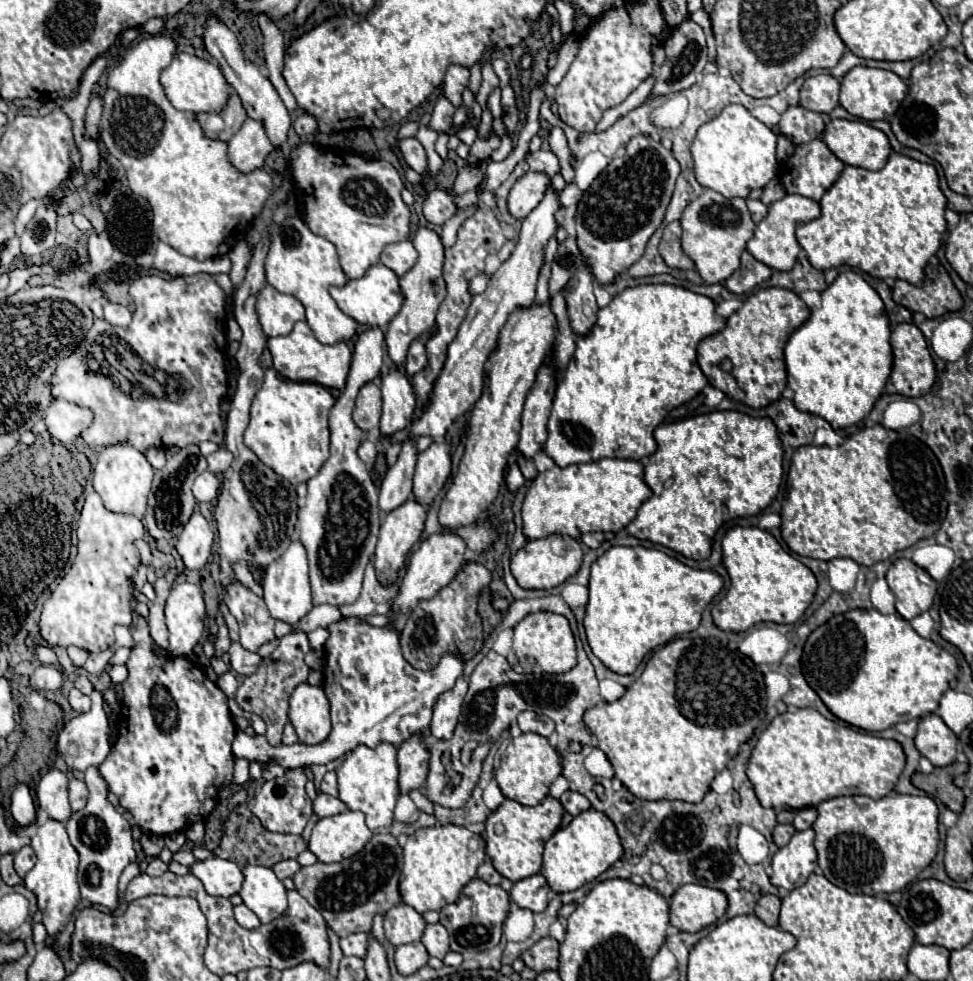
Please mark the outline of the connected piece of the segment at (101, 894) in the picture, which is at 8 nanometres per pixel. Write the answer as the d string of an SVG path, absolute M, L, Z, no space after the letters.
M90 766L84 774L86 774L84 782L90 790L88 804L84 810L74 812L66 822L70 842L80 854L80 866L78 866L80 894L84 900L92 904L100 904L114 910L118 906L118 878L128 864L136 862L132 828L128 820L116 810L116 806L108 800L110 788L102 778L102 774L98 772L98 768Z

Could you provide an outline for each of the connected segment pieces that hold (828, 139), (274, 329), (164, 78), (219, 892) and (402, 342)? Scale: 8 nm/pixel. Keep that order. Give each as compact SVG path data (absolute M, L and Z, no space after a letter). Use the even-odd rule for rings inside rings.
M828 120L822 142L848 166L880 170L892 148L884 132L860 120Z
M264 286L256 294L256 314L266 338L286 336L292 332L298 320L304 320L304 306L288 294Z
M186 52L176 54L172 64L162 70L160 84L174 108L196 112L196 114L222 110L222 106L226 104L226 98L228 98L228 88L230 88L216 64L212 64L204 58L198 58L194 54L186 54Z
M208 858L194 862L190 874L196 876L210 896L232 896L242 888L242 870L238 864L222 858Z
M420 226L416 234L412 236L412 244L418 252L418 262L400 278L400 294L404 298L400 314L392 318L392 322L386 328L386 352L392 358L396 366L404 366L406 350L414 338L420 338L428 334L434 328L436 312L446 296L446 286L442 278L442 260L444 260L444 246L440 242L440 236L428 228Z

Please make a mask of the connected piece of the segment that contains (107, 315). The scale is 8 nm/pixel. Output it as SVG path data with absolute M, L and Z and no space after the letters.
M106 302L104 304L104 320L112 326L128 326L132 320L132 314L128 308L114 304L114 302Z

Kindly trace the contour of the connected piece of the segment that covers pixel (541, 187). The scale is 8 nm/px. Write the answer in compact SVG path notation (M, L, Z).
M528 170L518 182L512 186L508 196L508 210L514 218L526 218L538 202L542 202L546 190L548 190L548 176L542 172Z

